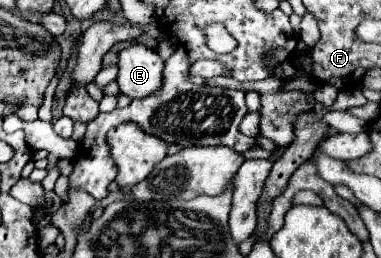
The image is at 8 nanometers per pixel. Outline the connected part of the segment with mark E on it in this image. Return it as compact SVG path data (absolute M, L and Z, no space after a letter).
M129 46L119 54L119 92L131 100L151 96L163 88L163 58L145 46Z

